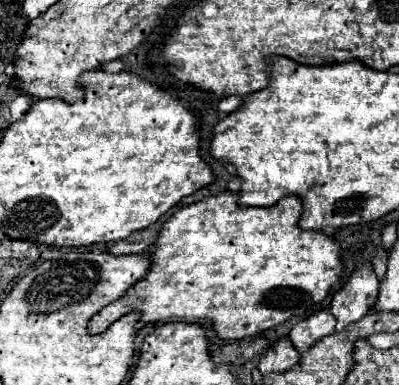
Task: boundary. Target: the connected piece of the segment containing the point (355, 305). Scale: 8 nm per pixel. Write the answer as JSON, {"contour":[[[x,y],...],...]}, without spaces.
{"contour":[[[371,266],[357,268],[349,280],[333,294],[331,314],[337,318],[337,330],[361,320],[375,304],[379,280]]]}

